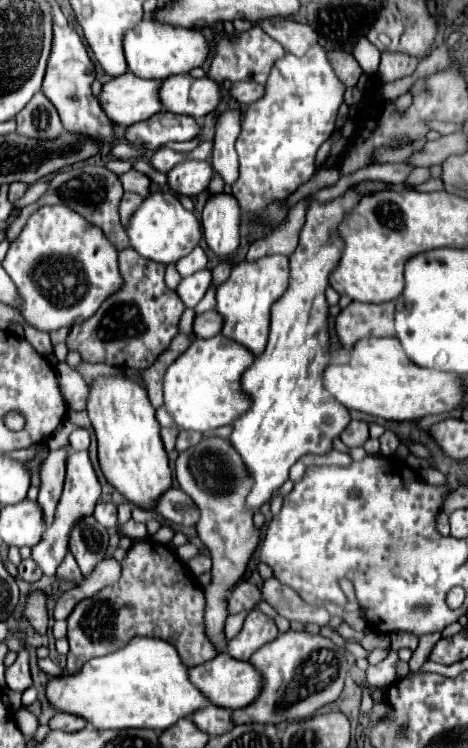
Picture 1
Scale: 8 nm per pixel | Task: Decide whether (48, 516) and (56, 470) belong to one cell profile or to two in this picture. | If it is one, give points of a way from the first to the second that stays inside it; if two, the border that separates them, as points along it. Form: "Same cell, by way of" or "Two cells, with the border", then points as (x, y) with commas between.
Same cell, by way of (43, 493)

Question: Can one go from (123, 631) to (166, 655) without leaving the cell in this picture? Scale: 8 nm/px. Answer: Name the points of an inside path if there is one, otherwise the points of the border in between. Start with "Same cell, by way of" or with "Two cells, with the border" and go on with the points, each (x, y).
Two cells, with the border (83, 668), (89, 660), (106, 656), (111, 652), (124, 648), (135, 636), (146, 636), (160, 638), (172, 644), (177, 649), (183, 662), (190, 669)

